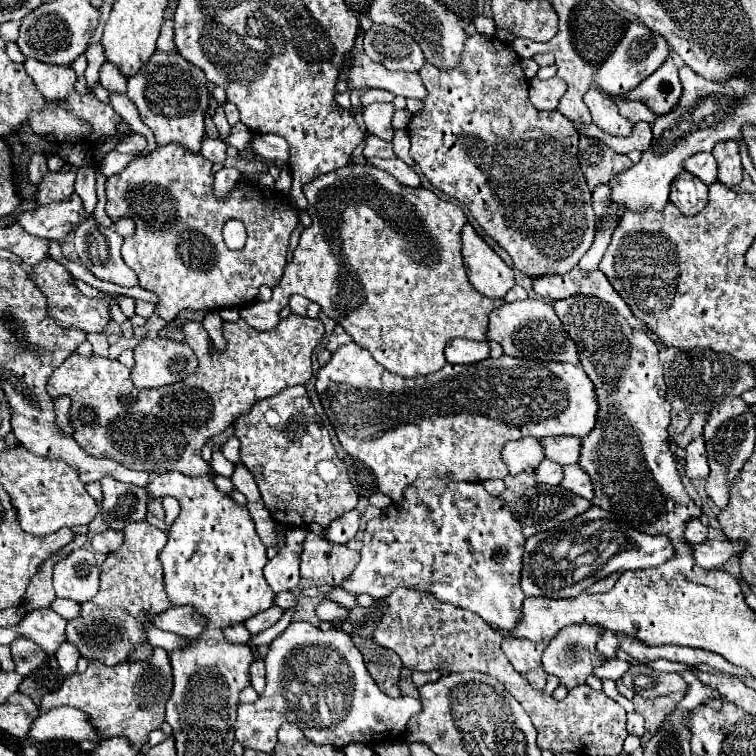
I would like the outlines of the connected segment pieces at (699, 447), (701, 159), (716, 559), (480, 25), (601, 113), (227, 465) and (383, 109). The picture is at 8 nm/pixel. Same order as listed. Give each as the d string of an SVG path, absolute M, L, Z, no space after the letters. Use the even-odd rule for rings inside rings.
M696 436L696 438L686 446L686 476L688 476L690 480L694 480L694 478L706 478L706 476L708 476L704 436Z
M696 154L690 156L684 164L684 170L690 172L692 176L700 178L706 186L710 186L712 182L716 182L716 174L718 174L718 164L714 162L712 154Z
M710 540L692 546L696 564L702 568L720 568L730 558L740 556L746 548L746 540Z
M478 16L474 20L474 26L476 26L476 30L480 34L486 34L486 36L494 36L496 34L496 24L494 24L494 20L490 16Z
M590 88L584 94L584 104L588 106L592 120L598 128L602 128L606 134L618 134L618 136L628 136L632 132L632 122L620 116L618 108L614 102L606 100L600 92Z
M214 450L212 452L212 460L210 460L210 466L212 466L212 470L216 472L216 474L222 474L222 476L232 476L232 472L234 472L234 464L232 462L228 462L224 456L222 456L222 452L220 450Z
M370 104L362 108L364 114L364 124L366 130L372 132L374 136L380 136L382 140L392 142L392 114L394 114L394 106L392 104Z

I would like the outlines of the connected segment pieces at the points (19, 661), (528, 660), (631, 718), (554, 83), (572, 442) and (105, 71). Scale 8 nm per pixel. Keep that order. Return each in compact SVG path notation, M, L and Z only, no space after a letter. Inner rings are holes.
M18 638L10 644L12 650L12 660L14 660L14 672L18 672L20 676L28 676L34 668L38 668L44 662L44 652L42 648L38 648L38 644L34 644L32 640L26 638Z
M506 638L506 640L502 640L502 652L506 654L506 658L514 666L514 670L528 672L528 670L540 668L542 650L546 648L546 644L548 644L546 640L532 642L532 640L524 640L524 638L520 638L520 640Z
M638 712L628 714L628 732L636 734L636 736L644 734L644 718Z
M558 76L550 78L550 80L532 80L530 86L530 102L538 108L538 110L556 110L558 100L562 98L562 94L566 92L566 82L560 80Z
M550 436L546 440L538 440L544 448L544 456L554 460L560 466L576 464L580 456L580 440L574 436Z
M108 62L100 70L100 84L108 92L118 92L118 94L124 94L126 92L126 78L118 72L118 68L114 68Z

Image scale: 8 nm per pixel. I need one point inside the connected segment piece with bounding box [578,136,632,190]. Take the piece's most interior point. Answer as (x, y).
(599, 164)

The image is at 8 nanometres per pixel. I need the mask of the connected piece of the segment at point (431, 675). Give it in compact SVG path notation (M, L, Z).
M432 670L432 672L412 672L412 680L414 684L420 688L422 684L426 682L436 682L440 678L440 672L438 670Z

